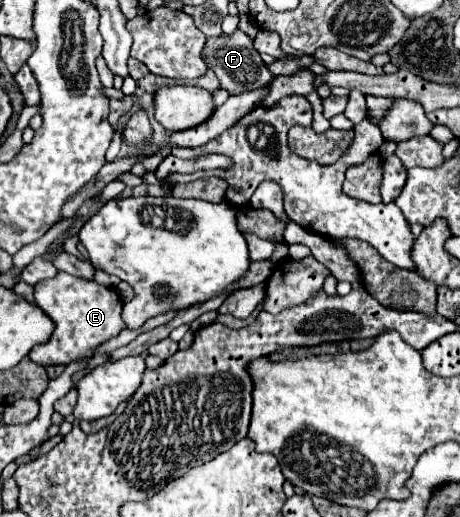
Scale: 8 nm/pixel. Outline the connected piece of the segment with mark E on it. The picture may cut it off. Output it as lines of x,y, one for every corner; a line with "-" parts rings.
58,272
50,280
42,280
34,286
36,304
50,316
54,322
54,332
48,342
36,344
28,354
36,364
70,364
76,358
86,356
104,340
116,336
122,328
126,328
120,318
122,298
116,288
100,286
94,280
70,276
68,272

